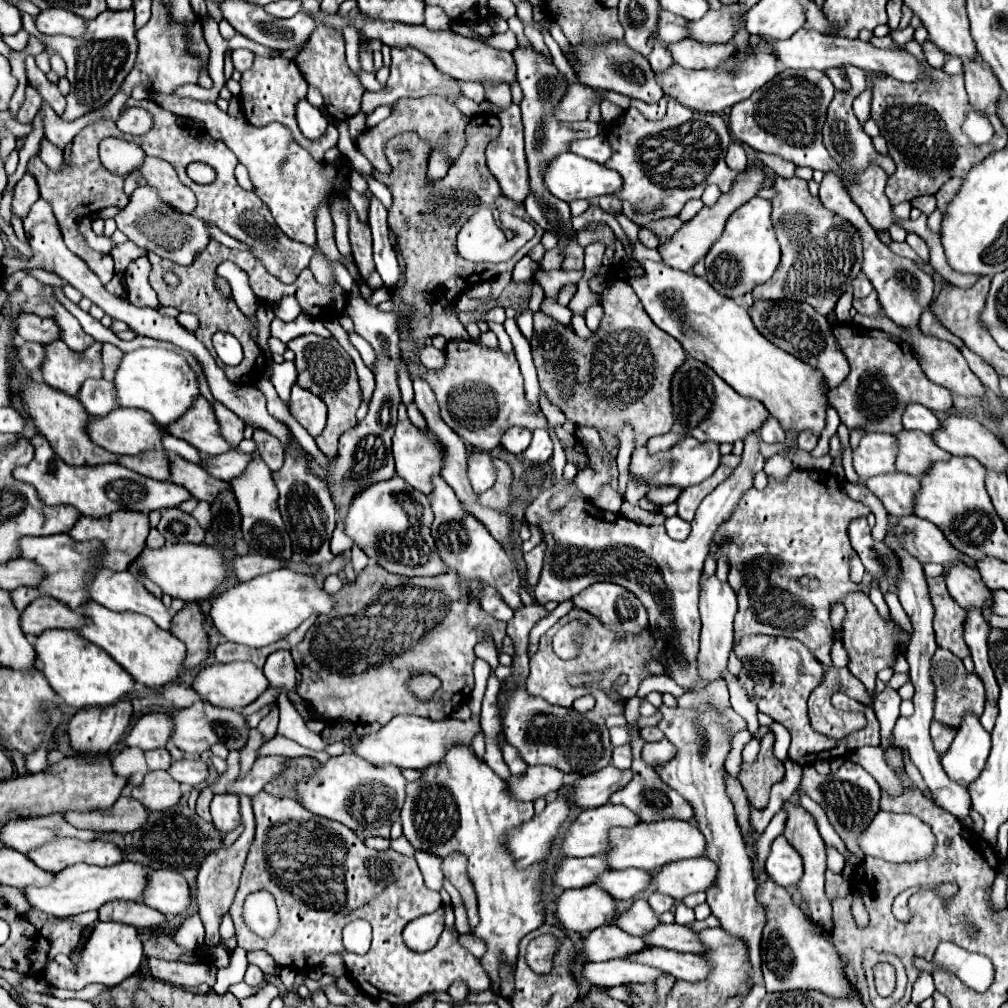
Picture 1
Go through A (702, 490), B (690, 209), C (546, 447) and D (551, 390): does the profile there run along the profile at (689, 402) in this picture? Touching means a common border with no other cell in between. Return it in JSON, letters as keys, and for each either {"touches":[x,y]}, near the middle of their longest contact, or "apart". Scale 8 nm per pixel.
{"A":"apart","B":"apart","C":"apart","D":{"touches":[671,404]}}

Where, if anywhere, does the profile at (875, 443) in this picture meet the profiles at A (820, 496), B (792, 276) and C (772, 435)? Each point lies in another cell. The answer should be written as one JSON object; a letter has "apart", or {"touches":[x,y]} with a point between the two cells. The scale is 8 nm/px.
{"A":"apart","B":"apart","C":"apart"}

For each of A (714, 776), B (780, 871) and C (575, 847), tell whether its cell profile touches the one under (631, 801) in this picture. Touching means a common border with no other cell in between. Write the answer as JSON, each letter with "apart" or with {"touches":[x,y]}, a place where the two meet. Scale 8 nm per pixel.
{"A":{"touches":[675,790]},"B":"apart","C":{"touches":[627,808]}}

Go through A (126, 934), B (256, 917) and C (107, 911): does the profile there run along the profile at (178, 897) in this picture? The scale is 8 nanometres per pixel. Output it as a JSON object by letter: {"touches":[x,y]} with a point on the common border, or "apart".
{"A":"apart","B":"apart","C":{"touches":[154,908]}}

